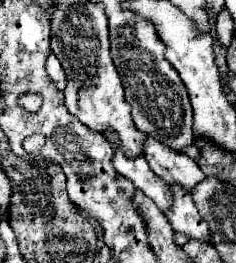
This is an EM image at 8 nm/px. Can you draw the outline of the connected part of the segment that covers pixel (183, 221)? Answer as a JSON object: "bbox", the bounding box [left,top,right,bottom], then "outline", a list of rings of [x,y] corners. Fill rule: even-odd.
{"bbox":[165,184,209,242],"outline":[[[179,184],[171,186],[171,194],[173,194],[173,206],[169,208],[169,212],[165,212],[165,216],[173,226],[173,230],[185,232],[189,234],[189,238],[209,242],[209,228],[205,226],[205,220],[201,220],[191,194]]]}

